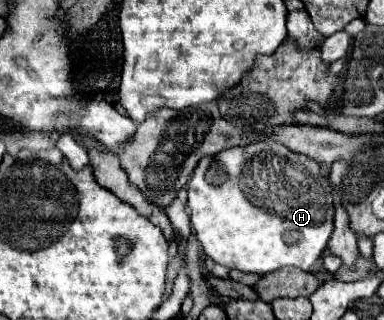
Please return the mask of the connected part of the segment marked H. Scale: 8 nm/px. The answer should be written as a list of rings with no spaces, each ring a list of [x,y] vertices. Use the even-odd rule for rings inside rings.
[[[268,139],[226,149],[214,157],[204,157],[196,165],[188,183],[188,209],[190,223],[208,257],[228,269],[258,275],[272,273],[286,265],[310,271],[310,267],[328,249],[328,241],[334,231],[332,189],[328,179],[322,175],[320,165],[310,157],[284,149],[280,143],[276,145]]]

